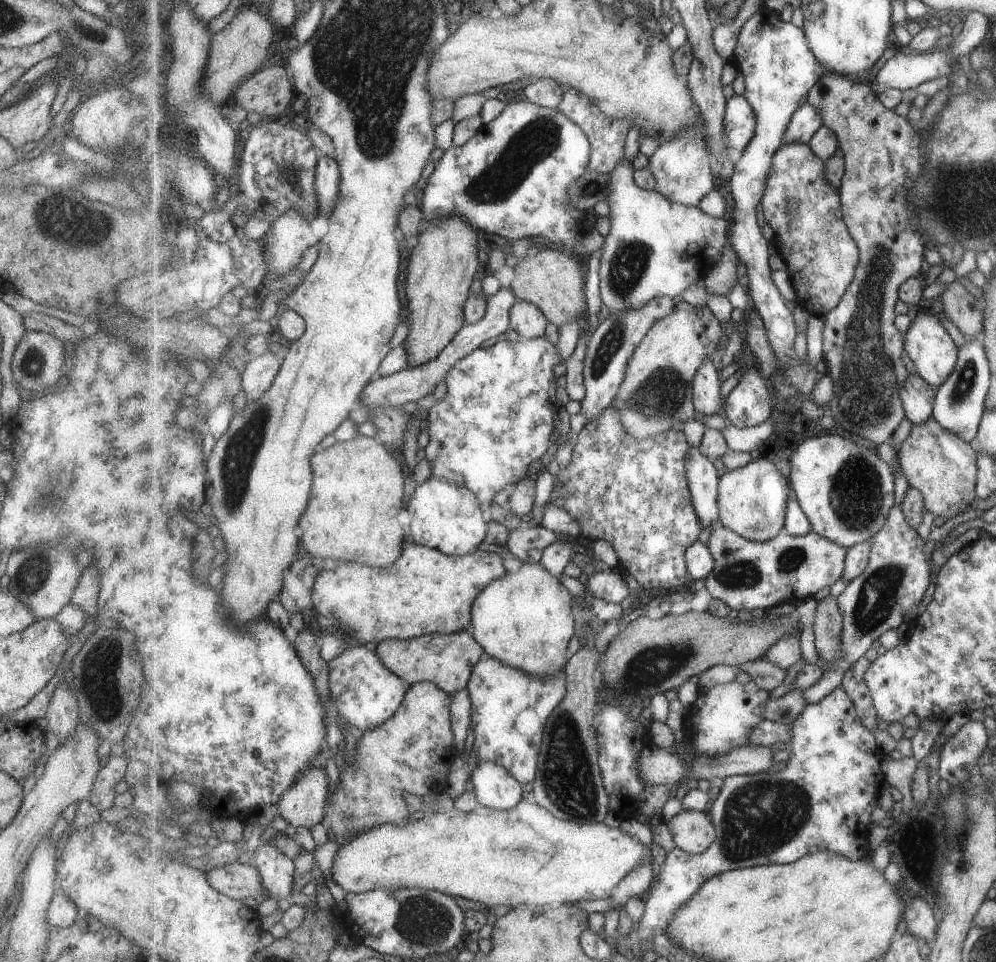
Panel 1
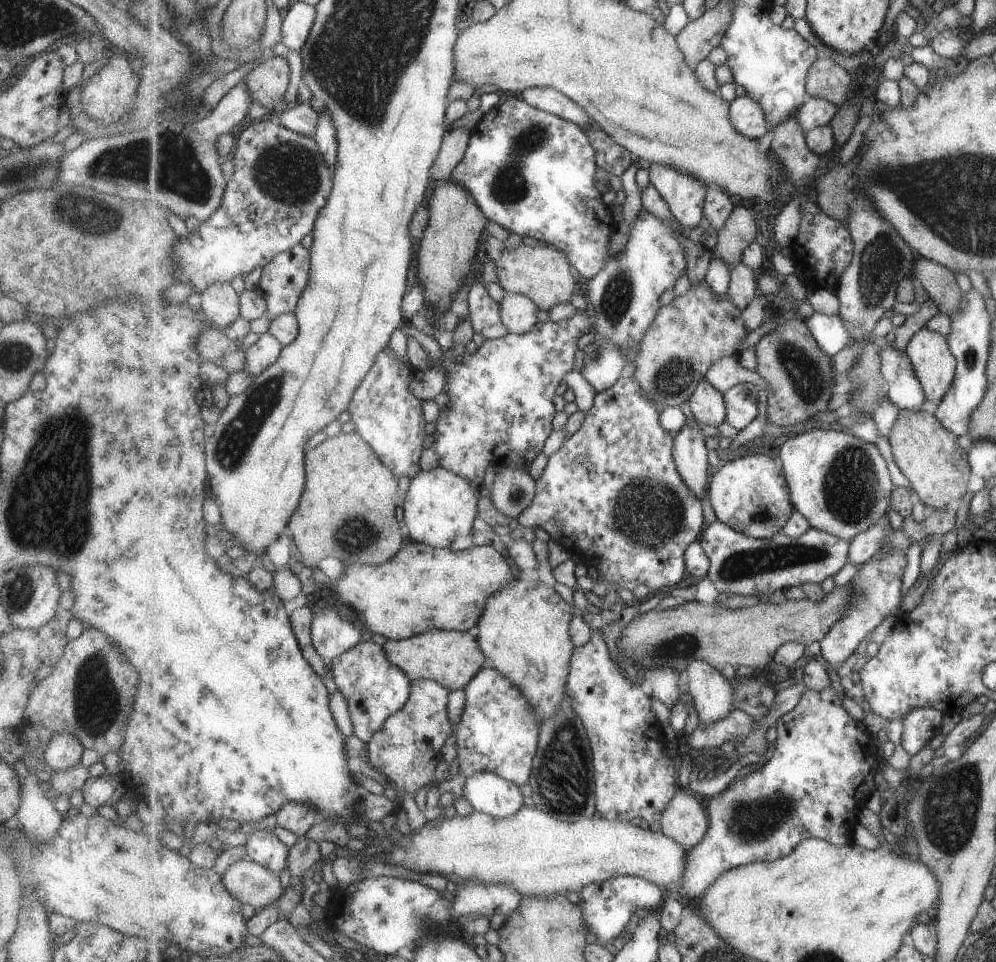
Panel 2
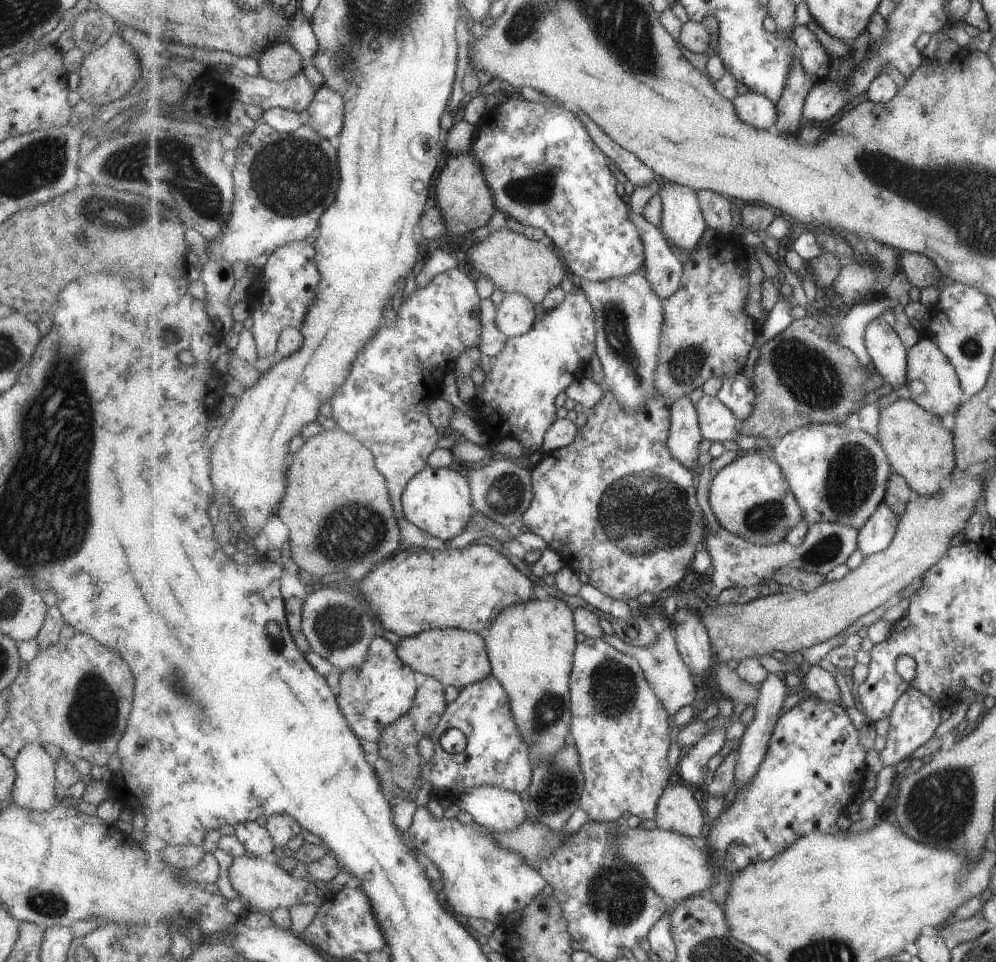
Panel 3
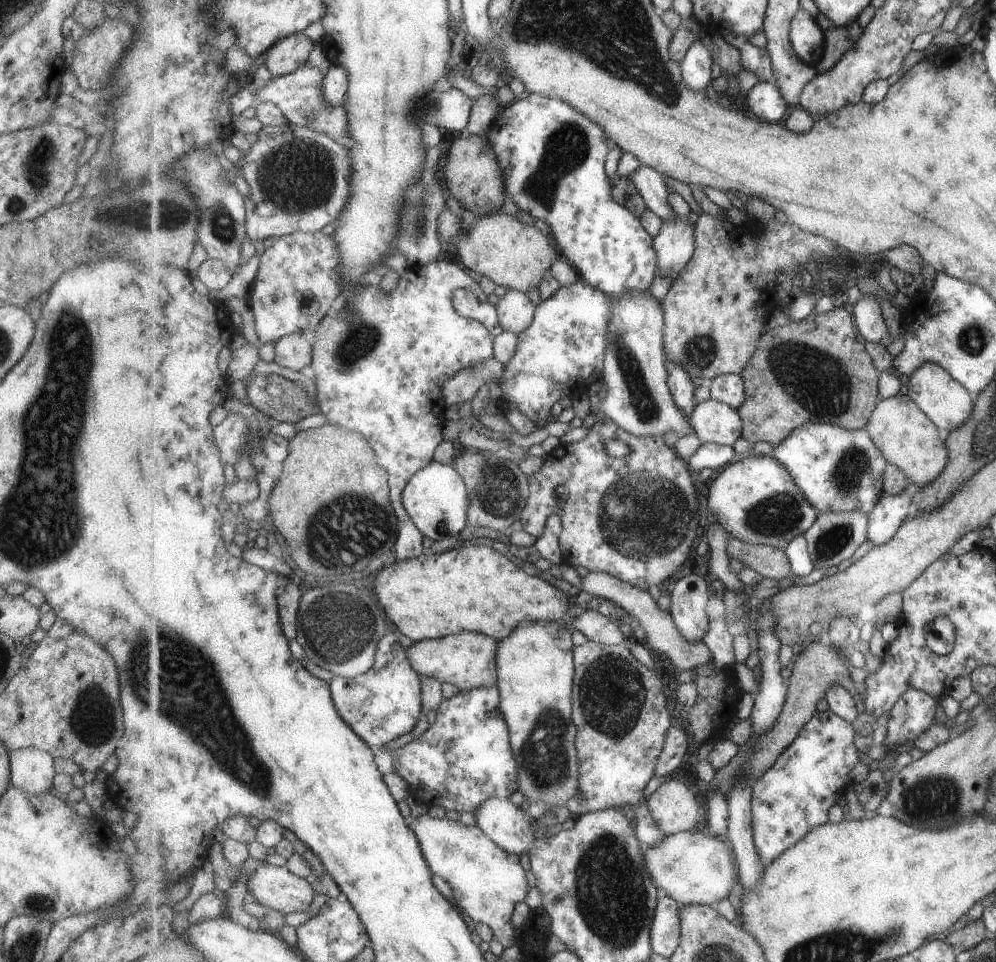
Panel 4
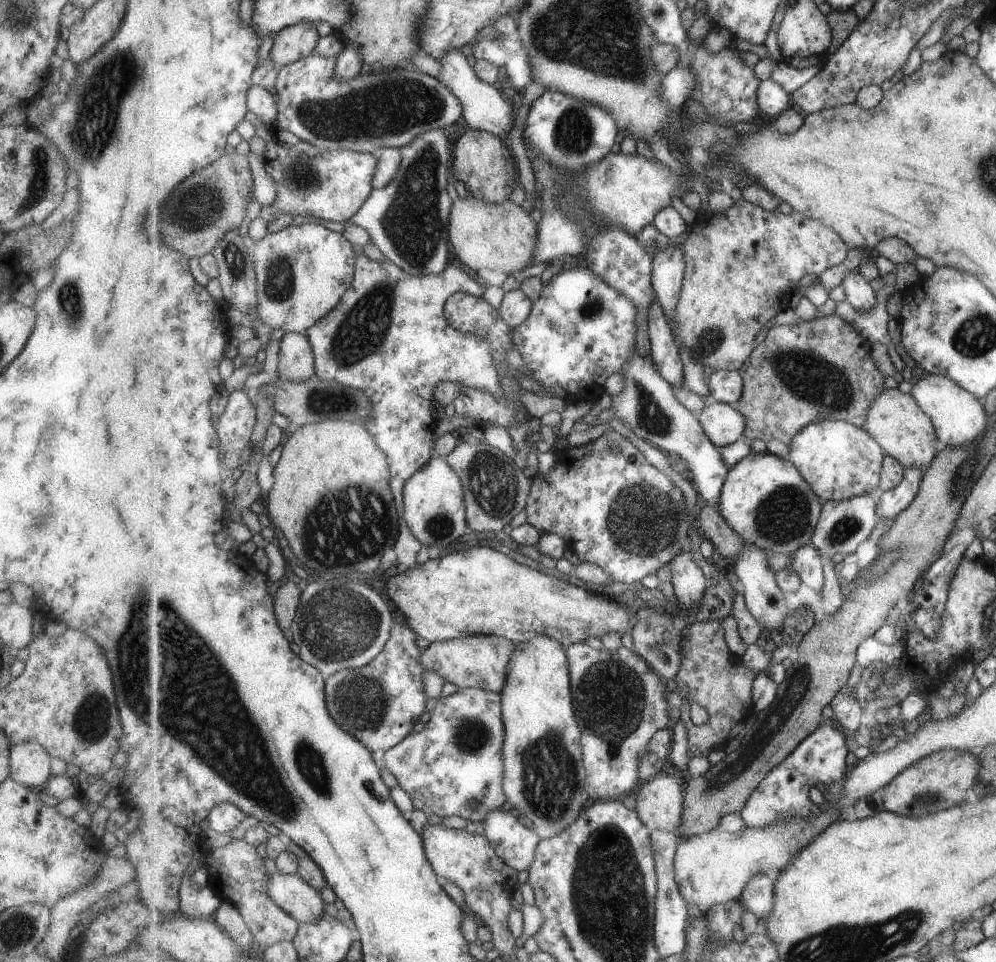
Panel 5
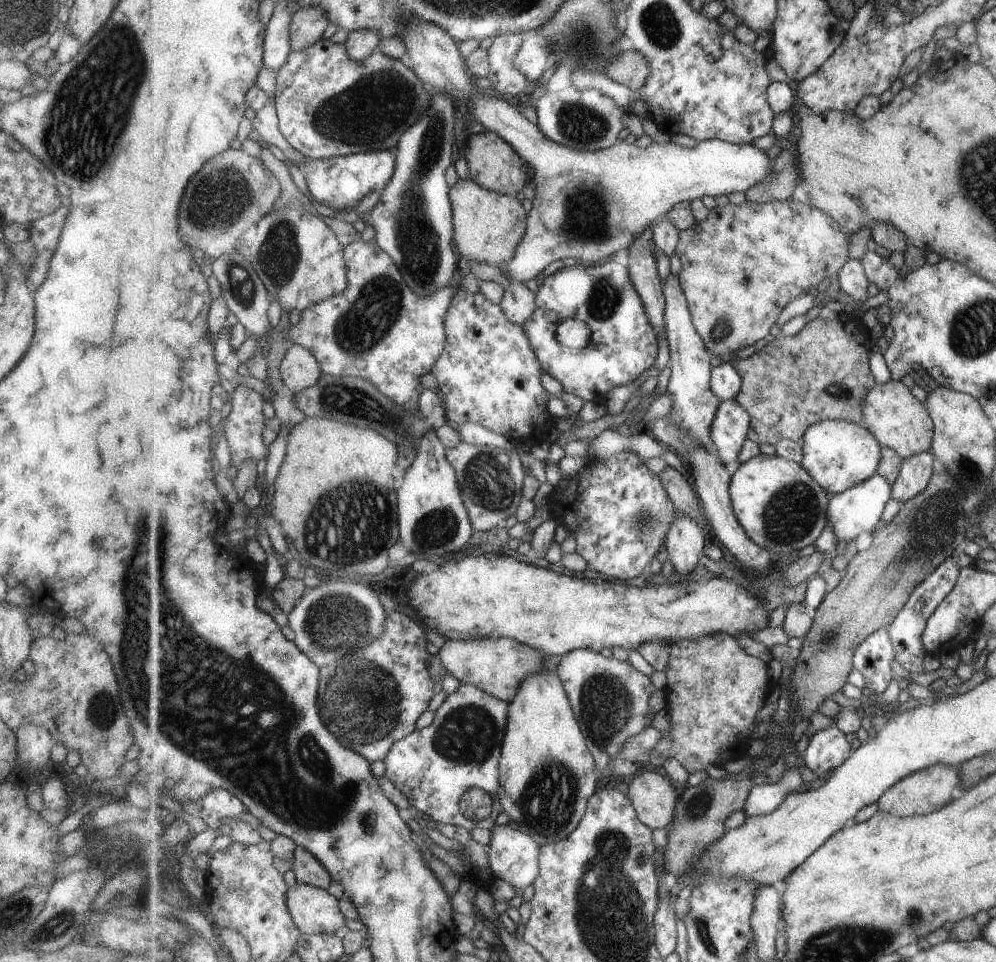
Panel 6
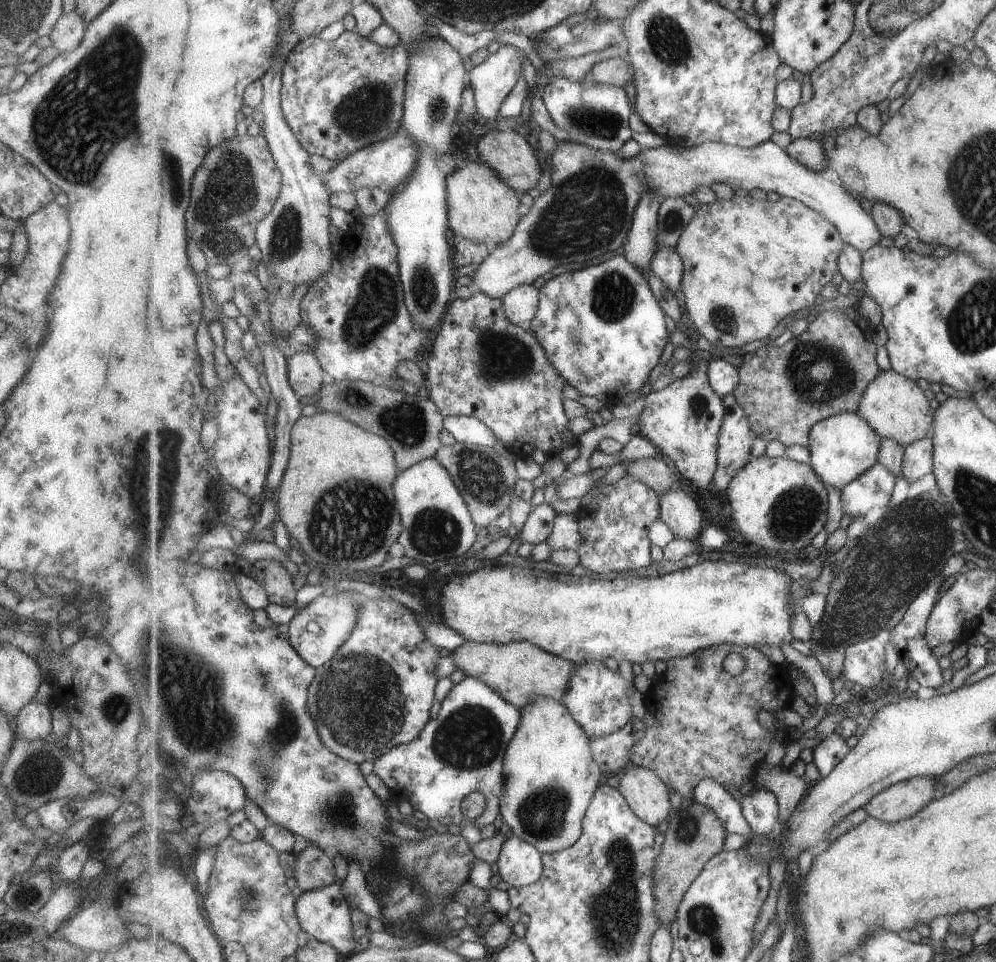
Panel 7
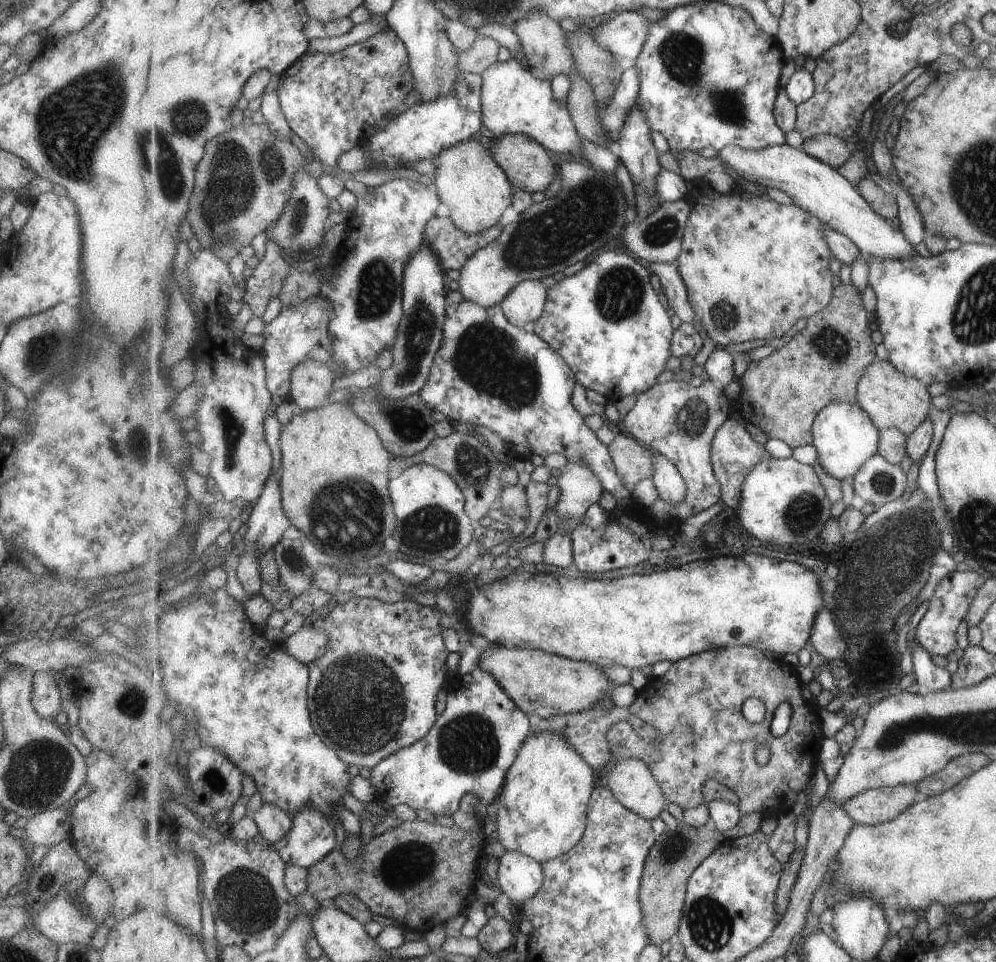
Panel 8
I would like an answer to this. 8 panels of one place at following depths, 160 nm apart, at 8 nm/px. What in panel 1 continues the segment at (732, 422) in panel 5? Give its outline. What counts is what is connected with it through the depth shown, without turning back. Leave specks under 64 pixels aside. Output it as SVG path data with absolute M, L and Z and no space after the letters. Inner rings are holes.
M711 358L697 372L693 394L696 411L704 416L719 413L719 408L722 407L721 394L723 394L721 378Z

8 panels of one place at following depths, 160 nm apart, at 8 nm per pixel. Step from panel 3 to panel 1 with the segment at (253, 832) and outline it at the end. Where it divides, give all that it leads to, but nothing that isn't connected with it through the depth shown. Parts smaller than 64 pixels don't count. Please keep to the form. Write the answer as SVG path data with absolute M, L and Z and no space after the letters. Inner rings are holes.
M261 843L254 853L253 864L272 898L282 899L294 892L296 862L283 854L275 844Z

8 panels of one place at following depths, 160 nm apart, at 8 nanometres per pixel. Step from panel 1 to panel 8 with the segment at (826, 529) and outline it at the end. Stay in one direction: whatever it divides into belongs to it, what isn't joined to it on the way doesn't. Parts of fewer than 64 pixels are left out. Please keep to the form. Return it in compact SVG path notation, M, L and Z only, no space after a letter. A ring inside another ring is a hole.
M833 401L820 411L814 422L813 432L812 444L818 450L820 463L829 474L839 480L853 480L857 471L879 450L880 430L870 414L858 403Z

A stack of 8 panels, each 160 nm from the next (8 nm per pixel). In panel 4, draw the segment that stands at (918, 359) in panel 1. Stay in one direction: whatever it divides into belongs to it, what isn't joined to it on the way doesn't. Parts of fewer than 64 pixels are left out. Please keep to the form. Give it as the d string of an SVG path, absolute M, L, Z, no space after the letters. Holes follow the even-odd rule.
M927 361L917 367L909 376L907 394L933 419L941 430L947 430L949 434L959 425L963 425L971 413L971 398L969 392L953 378L953 375L938 362Z

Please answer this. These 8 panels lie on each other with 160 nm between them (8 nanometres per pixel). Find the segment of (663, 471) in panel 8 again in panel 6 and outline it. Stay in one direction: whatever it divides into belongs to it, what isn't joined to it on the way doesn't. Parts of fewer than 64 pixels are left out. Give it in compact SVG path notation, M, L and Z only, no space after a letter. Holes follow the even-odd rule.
M685 514L682 518L677 517L670 526L665 541L668 556L676 572L691 574L699 564L701 552L711 540L708 530L705 530L705 527L702 527L694 518Z

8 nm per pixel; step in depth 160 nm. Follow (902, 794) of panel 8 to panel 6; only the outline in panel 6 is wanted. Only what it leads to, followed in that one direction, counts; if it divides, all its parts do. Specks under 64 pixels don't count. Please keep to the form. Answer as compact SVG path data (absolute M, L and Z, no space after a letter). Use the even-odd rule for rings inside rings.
M947 763L934 764L910 774L897 782L896 785L888 788L877 803L879 803L881 811L898 817L931 814L931 812L947 806L956 797L959 782L959 766Z

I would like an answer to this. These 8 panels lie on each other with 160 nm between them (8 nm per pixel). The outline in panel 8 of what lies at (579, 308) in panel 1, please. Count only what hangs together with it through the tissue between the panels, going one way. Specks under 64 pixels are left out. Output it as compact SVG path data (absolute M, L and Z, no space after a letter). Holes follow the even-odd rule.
M476 137L445 149L434 162L436 170L433 185L441 202L449 208L453 222L465 232L474 235L493 228L513 204L515 186L497 164L490 148L483 148Z

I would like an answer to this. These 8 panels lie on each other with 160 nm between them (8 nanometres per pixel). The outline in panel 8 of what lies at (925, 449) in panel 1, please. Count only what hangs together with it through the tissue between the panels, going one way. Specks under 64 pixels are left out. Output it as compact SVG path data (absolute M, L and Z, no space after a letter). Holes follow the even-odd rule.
M877 359L871 366L865 369L858 386L858 404L866 410L875 426L880 431L898 428L907 436L913 434L917 428L925 422L931 407L931 398L927 386L918 378L910 377L901 372L891 361Z

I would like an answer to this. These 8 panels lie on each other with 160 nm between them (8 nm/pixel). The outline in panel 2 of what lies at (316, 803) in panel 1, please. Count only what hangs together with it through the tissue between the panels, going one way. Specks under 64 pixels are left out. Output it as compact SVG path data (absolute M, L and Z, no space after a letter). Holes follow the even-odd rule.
M287 802L276 814L276 825L298 837L304 837L319 821L317 810L301 802Z

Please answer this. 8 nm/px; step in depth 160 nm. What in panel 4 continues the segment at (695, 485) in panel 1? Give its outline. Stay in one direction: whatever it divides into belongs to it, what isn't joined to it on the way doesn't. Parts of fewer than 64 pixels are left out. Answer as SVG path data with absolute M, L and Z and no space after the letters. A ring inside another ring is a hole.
M670 359L666 360L669 369L669 382L671 383L673 398L677 406L684 410L688 420L692 422L694 410L697 408L696 387L691 383L689 373Z

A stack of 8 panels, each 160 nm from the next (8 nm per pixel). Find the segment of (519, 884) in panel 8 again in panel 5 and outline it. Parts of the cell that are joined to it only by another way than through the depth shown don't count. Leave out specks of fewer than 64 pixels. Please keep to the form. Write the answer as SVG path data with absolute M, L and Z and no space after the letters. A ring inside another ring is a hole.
M502 809L492 810L483 827L484 835L507 865L517 872L528 870L542 839L535 829L521 824L514 810Z

